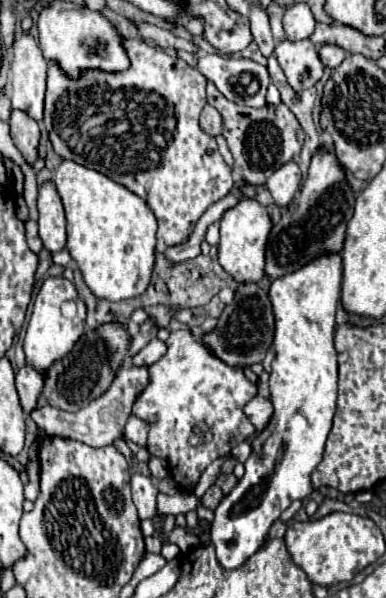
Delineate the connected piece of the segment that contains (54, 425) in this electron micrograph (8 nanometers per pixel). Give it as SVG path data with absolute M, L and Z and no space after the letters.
M124 365L116 373L112 387L100 399L94 399L92 403L88 403L88 407L82 407L76 413L68 413L68 411L46 405L46 407L36 407L30 413L30 417L36 423L38 431L44 431L48 437L68 437L68 439L82 441L90 447L108 447L118 437L122 437L124 425L126 425L130 411L132 411L132 399L136 399L136 395L144 389L144 383L148 383L148 369L146 367Z

